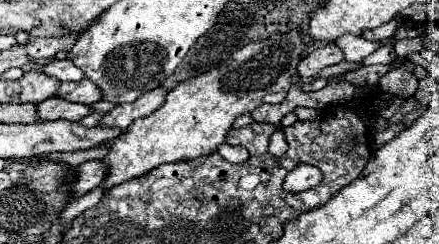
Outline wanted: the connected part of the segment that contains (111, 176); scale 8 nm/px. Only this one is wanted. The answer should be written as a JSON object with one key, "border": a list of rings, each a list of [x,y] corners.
{"border":[[[293,27],[291,31],[277,33],[275,37],[267,37],[265,41],[251,41],[249,45],[243,45],[241,49],[231,53],[231,57],[227,57],[227,61],[219,63],[217,67],[209,69],[203,75],[197,75],[191,79],[187,79],[187,75],[169,77],[165,81],[165,85],[169,89],[173,89],[175,83],[179,83],[179,81],[181,83],[167,95],[165,105],[159,107],[157,111],[153,111],[151,115],[135,121],[127,129],[127,133],[123,133],[121,137],[117,137],[111,143],[111,153],[103,159],[103,163],[107,165],[107,179],[101,185],[105,189],[111,189],[119,183],[125,183],[129,179],[135,179],[135,177],[149,173],[151,169],[159,167],[161,163],[195,159],[199,155],[213,153],[225,141],[227,131],[231,129],[233,121],[239,115],[251,113],[253,109],[257,109],[263,103],[281,103],[287,97],[287,91],[291,89],[291,77],[297,73],[297,65],[301,63],[301,59],[305,55],[309,55],[317,47],[319,47],[319,41],[311,41],[311,37],[307,37],[307,31],[303,31],[301,27]]]}

